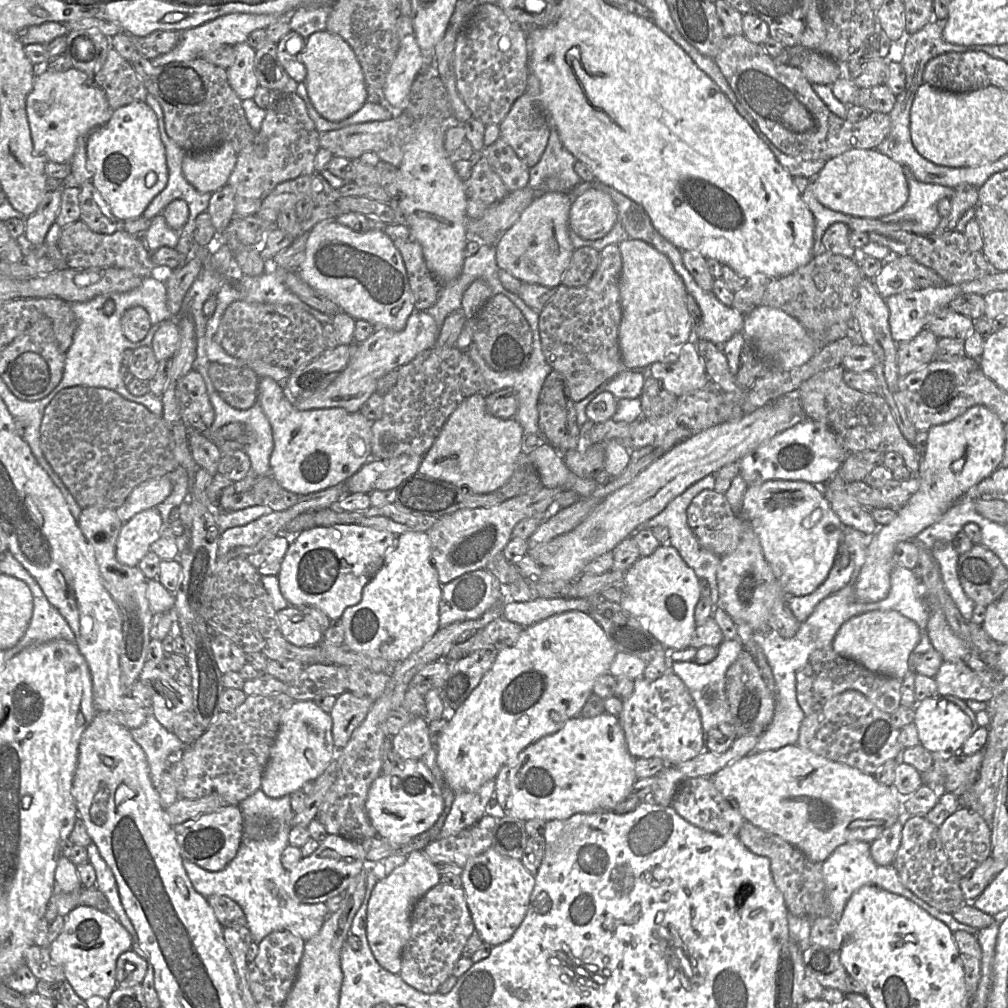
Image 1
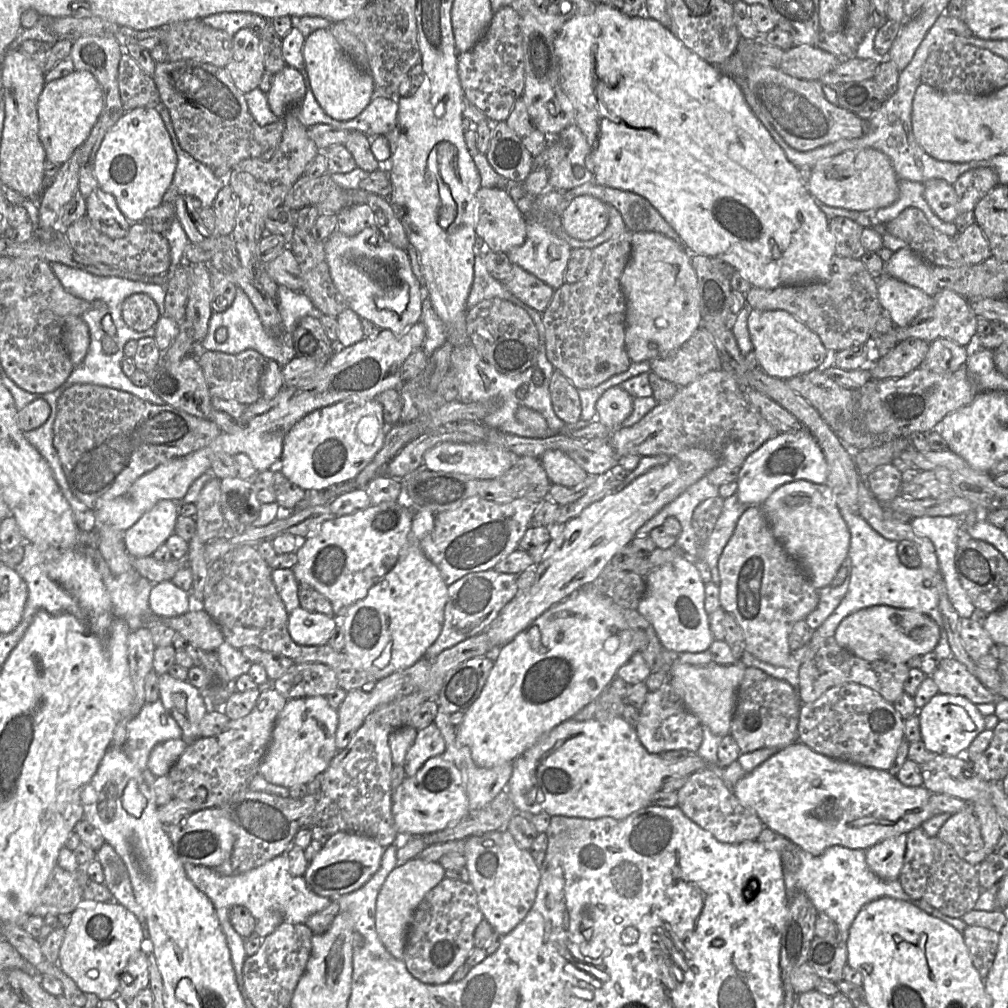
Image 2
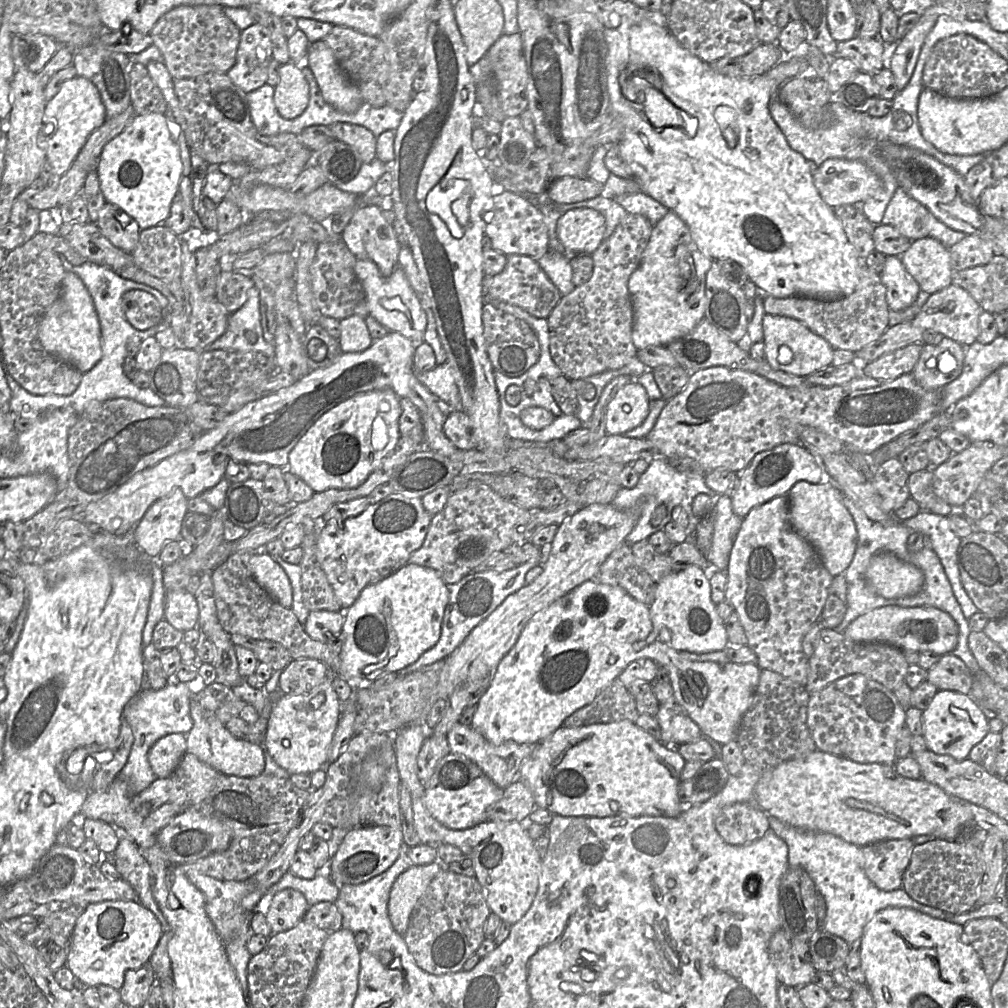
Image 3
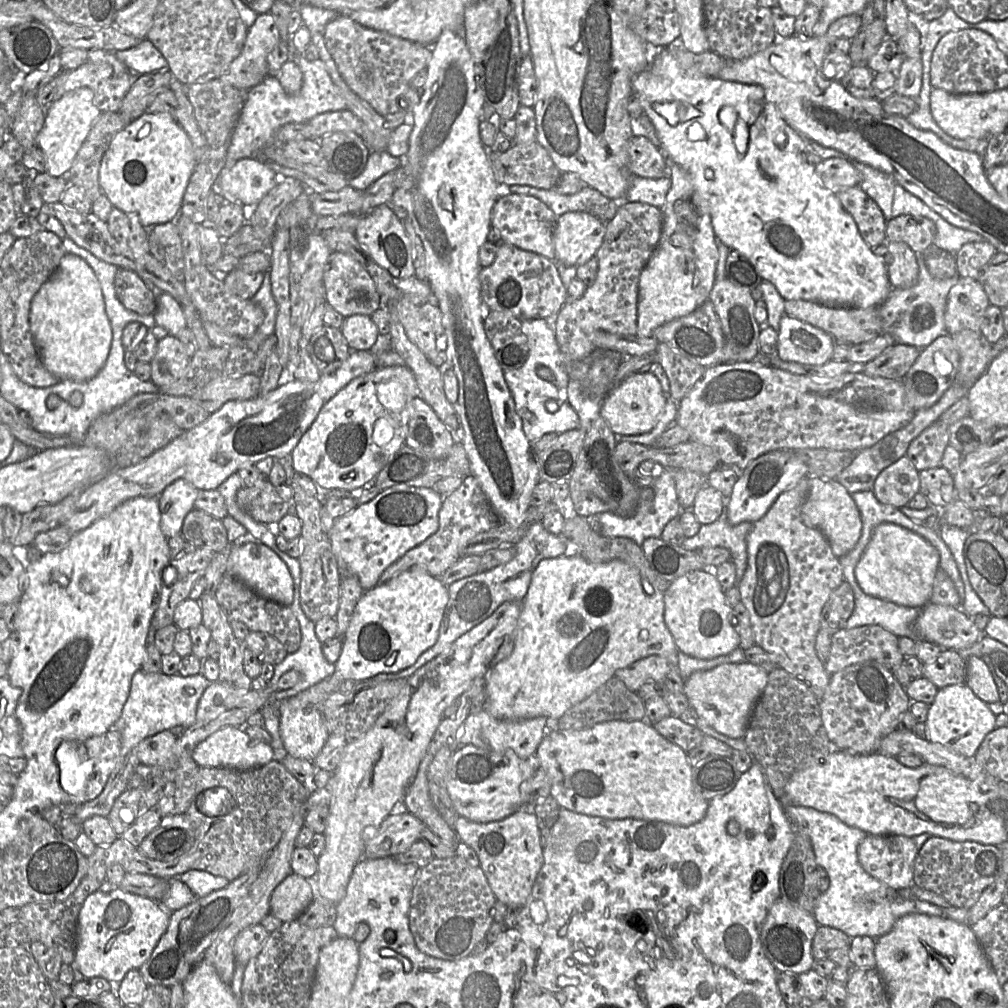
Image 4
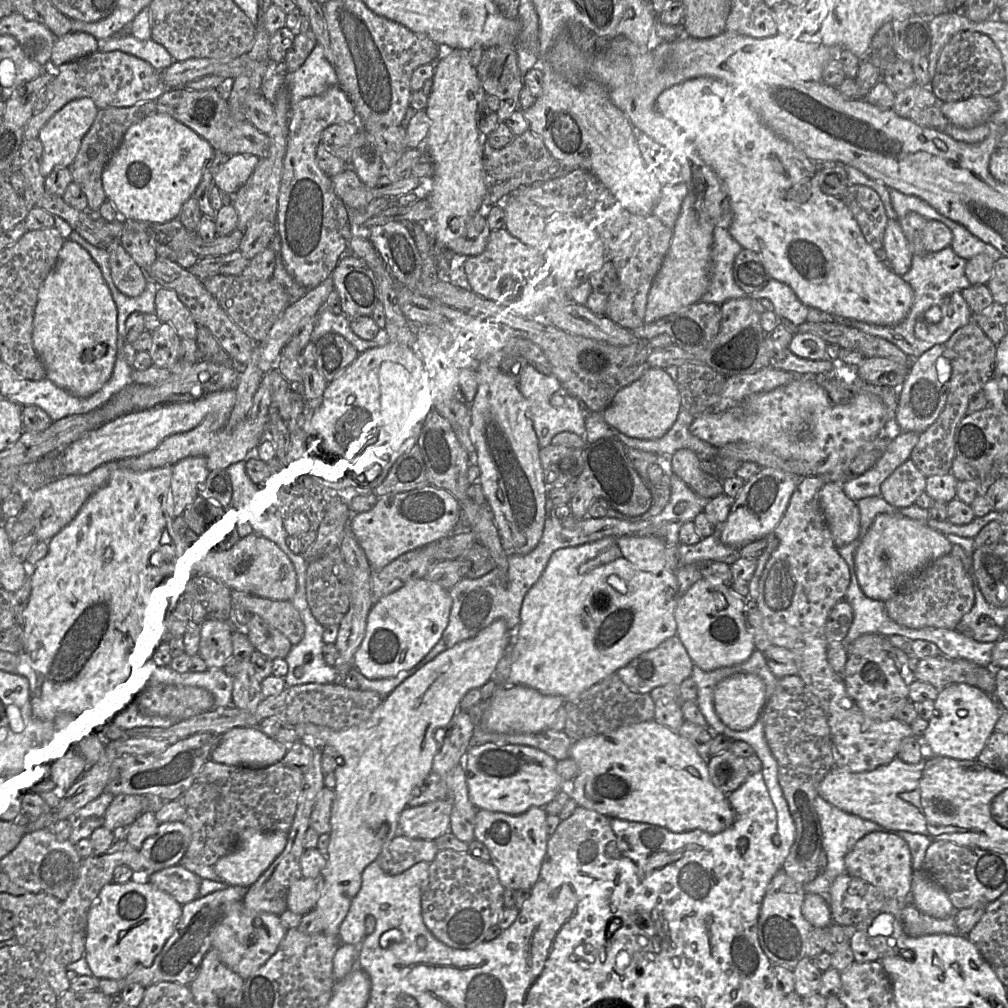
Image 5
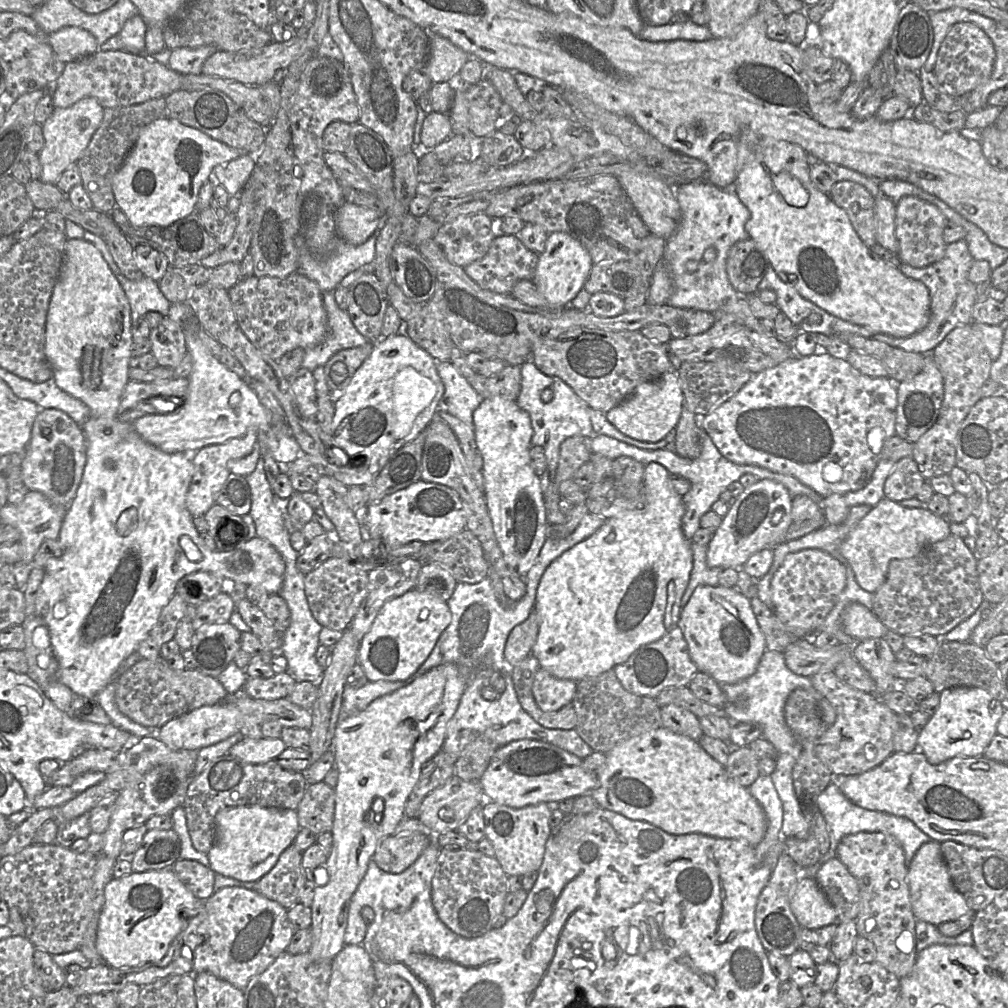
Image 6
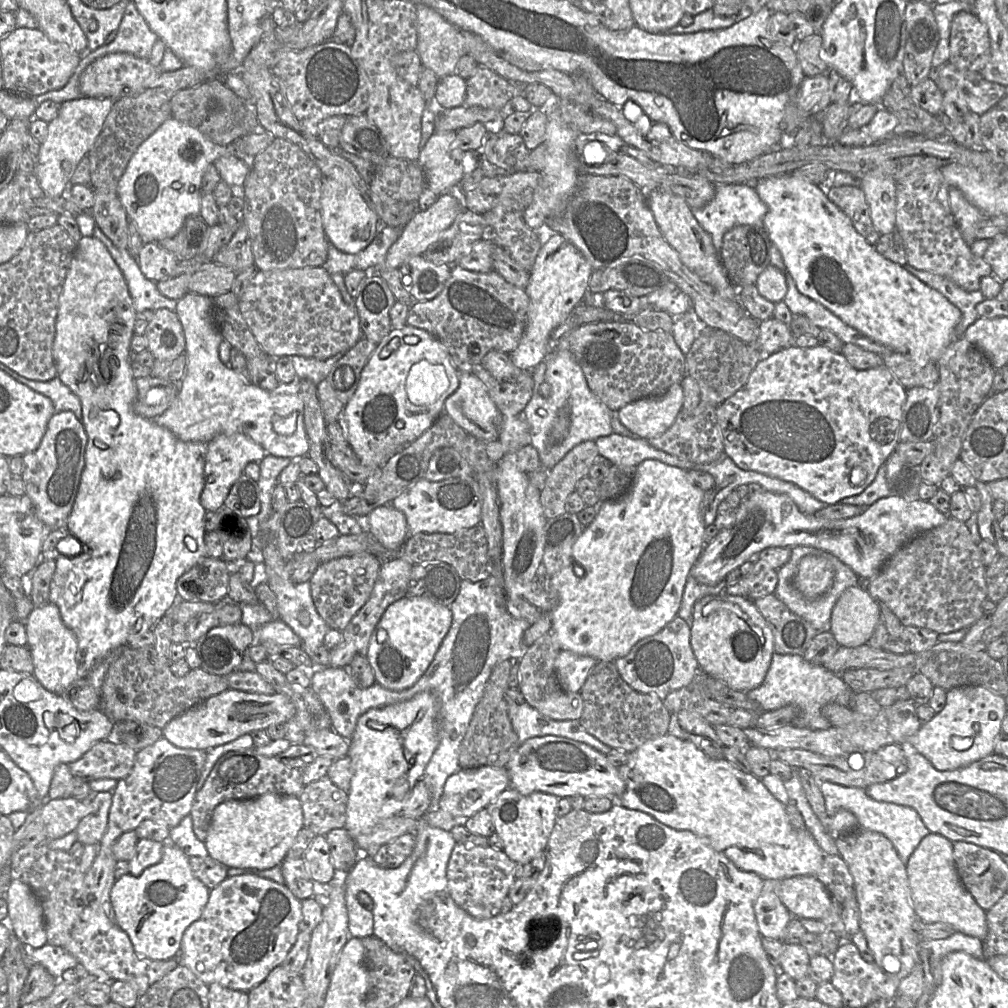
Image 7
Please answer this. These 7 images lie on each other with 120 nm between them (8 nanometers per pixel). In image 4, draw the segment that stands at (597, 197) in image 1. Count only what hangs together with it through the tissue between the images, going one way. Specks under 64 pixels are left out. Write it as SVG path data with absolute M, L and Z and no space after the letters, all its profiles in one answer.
M569 211L557 217L553 231L555 260L580 266L596 255L603 242L606 224L587 211Z

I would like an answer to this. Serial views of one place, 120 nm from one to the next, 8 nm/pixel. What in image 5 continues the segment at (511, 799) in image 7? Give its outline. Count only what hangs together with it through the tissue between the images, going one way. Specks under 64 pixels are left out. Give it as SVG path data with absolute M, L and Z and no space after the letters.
M532 807L519 815L479 809L476 814L474 835L490 852L490 862L497 869L504 888L532 890L539 879L546 857L548 834L547 816L543 807Z

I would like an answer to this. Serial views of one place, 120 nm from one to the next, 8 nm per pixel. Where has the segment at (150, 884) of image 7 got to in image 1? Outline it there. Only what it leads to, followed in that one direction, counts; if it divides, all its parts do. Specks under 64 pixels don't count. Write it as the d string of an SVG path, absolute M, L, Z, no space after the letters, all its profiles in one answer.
M78 905L64 918L61 933L48 947L50 959L62 969L65 978L82 1000L106 1000L117 987L116 961L122 953L131 950L131 935L116 917L92 907Z

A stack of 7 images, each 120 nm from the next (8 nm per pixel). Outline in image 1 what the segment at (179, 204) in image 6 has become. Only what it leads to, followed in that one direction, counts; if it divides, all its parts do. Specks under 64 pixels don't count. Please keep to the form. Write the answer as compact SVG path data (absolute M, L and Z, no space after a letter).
M133 102L112 111L105 124L87 136L87 159L93 174L92 183L119 220L142 217L151 201L168 183L166 150L158 119L146 102Z

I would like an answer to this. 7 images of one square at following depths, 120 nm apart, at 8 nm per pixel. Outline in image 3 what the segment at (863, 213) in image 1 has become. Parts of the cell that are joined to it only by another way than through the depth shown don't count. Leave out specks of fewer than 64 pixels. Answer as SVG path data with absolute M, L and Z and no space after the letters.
M828 158L812 174L822 199L830 206L879 199L881 179L859 160Z

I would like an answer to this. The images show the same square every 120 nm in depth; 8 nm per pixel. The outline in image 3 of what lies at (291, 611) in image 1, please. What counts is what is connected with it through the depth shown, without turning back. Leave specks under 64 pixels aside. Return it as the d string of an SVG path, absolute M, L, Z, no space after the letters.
M344 610L337 612L310 611L303 628L312 639L327 644L341 634L344 612Z

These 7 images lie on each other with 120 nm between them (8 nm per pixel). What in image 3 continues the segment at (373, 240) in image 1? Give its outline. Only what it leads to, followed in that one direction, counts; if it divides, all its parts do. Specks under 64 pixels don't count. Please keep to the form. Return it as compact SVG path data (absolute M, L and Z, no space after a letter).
M358 258L354 271L365 291L368 314L376 318L388 331L399 332L416 343L422 341L427 317L421 306L419 296L411 287L403 269L397 266L390 274L385 275L372 260Z

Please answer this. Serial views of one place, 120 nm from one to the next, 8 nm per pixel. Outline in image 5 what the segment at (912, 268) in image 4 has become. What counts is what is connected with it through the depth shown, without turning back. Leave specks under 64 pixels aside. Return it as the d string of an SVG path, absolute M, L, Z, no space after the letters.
M889 219L887 222L883 248L888 257L890 268L894 273L902 276L909 271L914 254L897 219Z

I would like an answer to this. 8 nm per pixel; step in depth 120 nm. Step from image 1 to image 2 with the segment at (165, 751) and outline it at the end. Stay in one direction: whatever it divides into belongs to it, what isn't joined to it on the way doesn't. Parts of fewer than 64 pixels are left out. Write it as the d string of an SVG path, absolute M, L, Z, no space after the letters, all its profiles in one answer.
M158 699L154 703L146 702L139 714L127 724L126 731L124 750L151 787L157 779L148 767L151 751L161 742L182 738L182 729Z

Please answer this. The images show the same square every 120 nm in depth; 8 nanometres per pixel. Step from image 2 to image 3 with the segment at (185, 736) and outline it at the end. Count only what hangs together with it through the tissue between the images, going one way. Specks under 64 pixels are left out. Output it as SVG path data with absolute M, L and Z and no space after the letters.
M196 694L191 697L190 716L193 727L186 735L187 752L194 754L200 761L223 775L250 778L264 772L265 756L262 745L234 737L215 716L203 710Z

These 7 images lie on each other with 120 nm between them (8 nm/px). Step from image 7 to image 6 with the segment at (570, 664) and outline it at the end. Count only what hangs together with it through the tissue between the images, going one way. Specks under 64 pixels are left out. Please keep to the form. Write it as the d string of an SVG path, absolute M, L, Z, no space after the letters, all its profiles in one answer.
M540 669L536 674L532 692L541 710L554 712L572 702L577 683L573 680L559 679Z

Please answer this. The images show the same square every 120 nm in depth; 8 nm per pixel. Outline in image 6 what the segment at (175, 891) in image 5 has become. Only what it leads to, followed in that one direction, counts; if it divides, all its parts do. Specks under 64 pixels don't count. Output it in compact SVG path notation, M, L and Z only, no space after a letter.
M178 860L173 865L173 870L179 880L196 898L207 900L215 892L216 874L210 867L194 860Z

